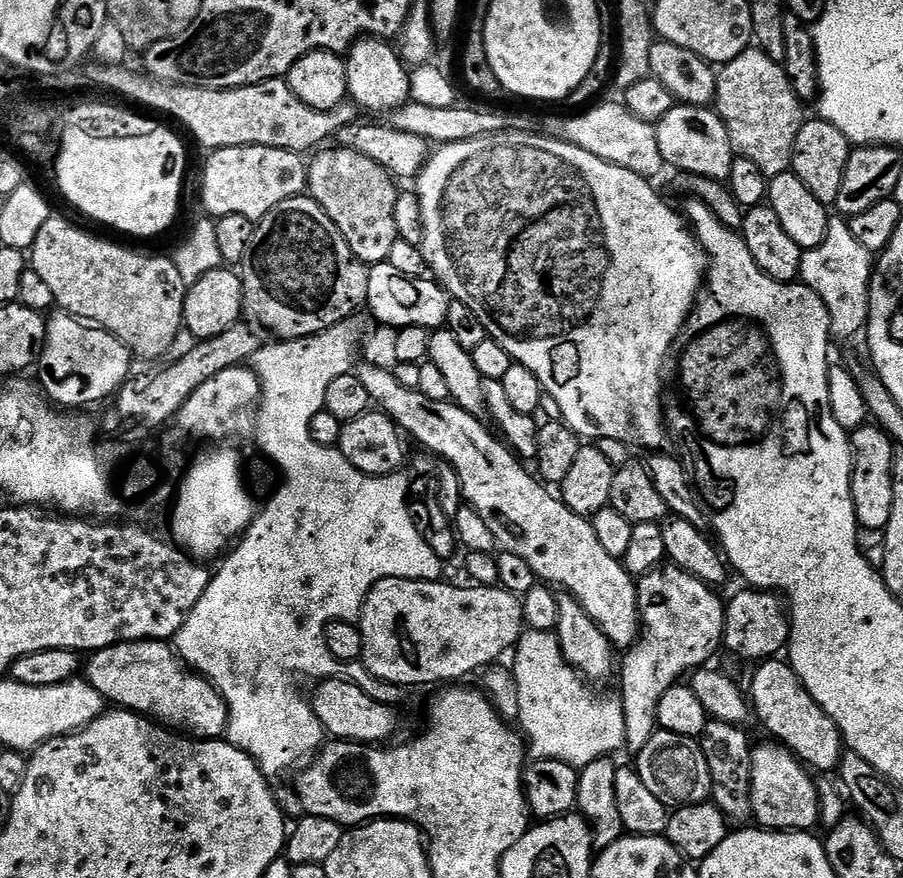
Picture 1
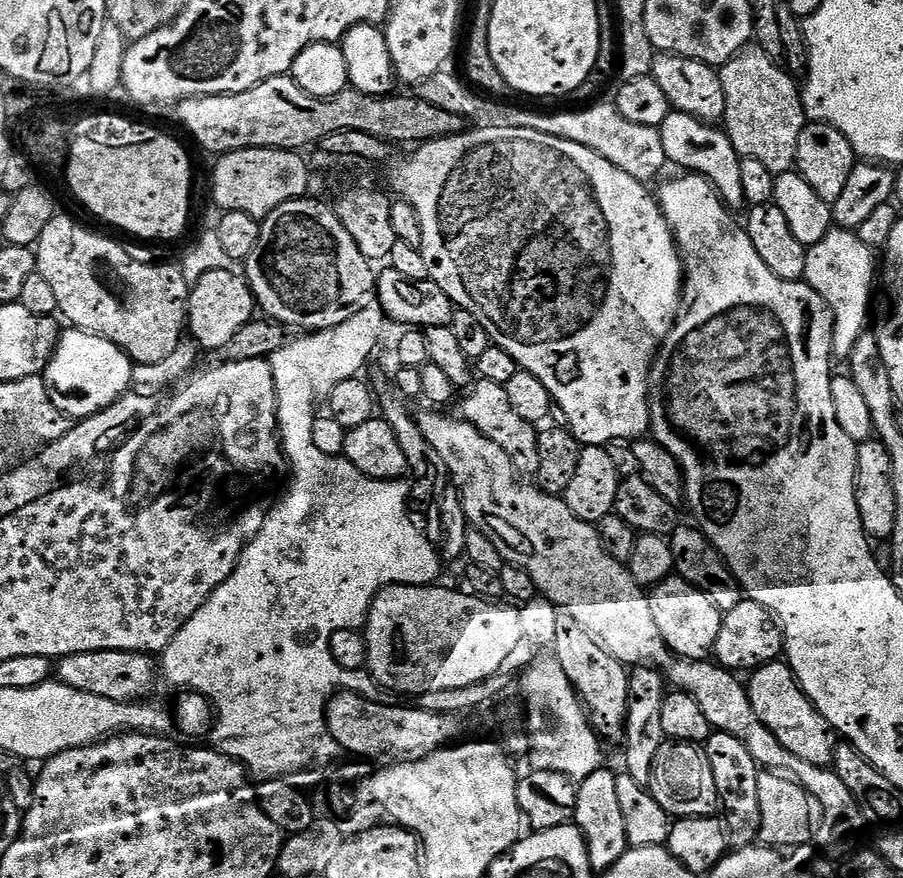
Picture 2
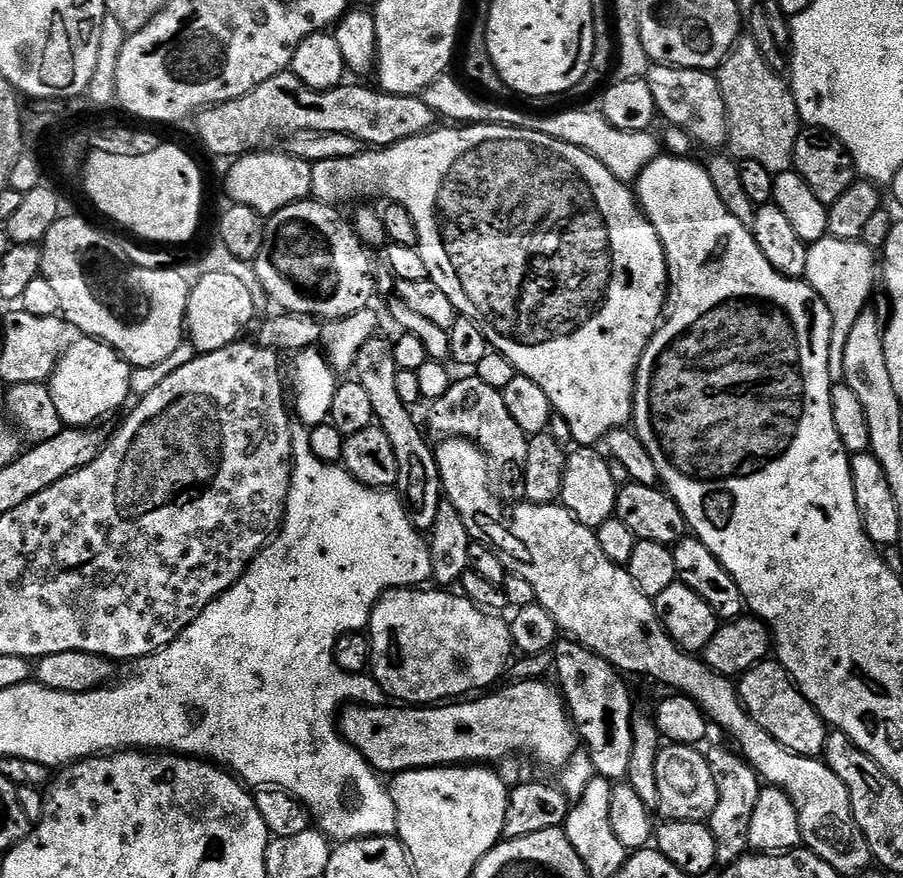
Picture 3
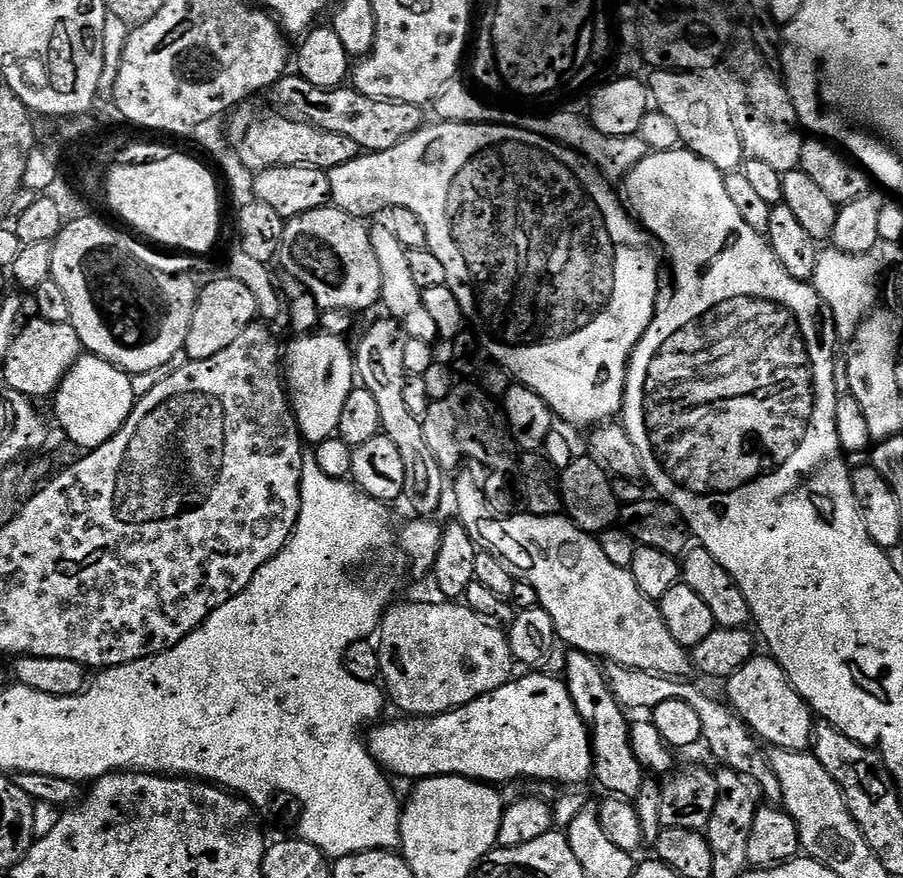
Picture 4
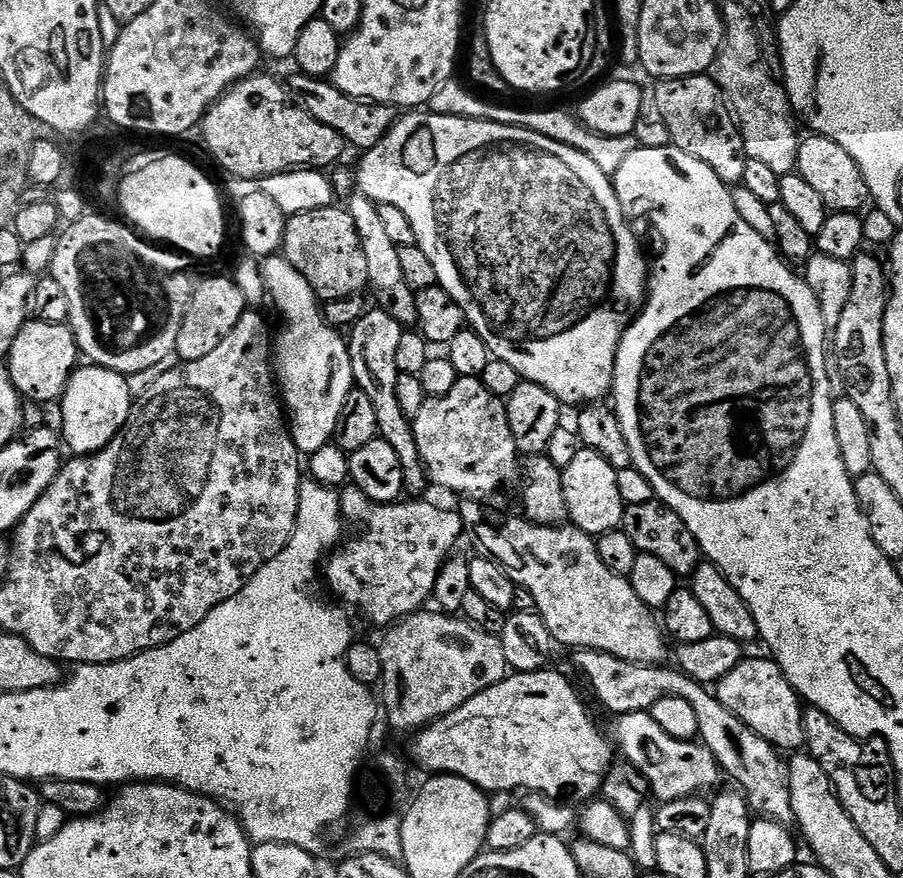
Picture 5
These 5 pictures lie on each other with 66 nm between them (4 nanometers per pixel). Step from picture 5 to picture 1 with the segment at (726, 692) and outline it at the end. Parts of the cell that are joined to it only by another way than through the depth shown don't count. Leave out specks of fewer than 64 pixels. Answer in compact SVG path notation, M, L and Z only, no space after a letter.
M780 658L765 660L752 676L752 692L750 688L750 708L758 719L764 723L773 741L787 748L797 760L809 769L820 774L839 769L842 755L842 737L838 726L814 702L814 698L806 690L806 686L798 678L791 663Z

